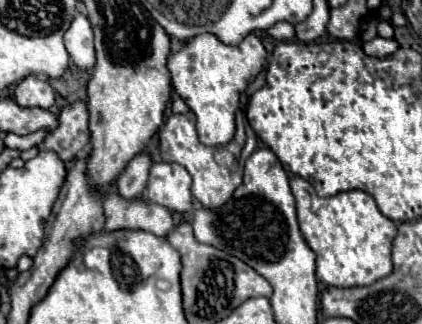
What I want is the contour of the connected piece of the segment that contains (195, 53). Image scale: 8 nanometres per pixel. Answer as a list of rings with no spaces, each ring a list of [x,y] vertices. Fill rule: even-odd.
[[[200,34],[188,40],[180,52],[168,58],[172,86],[188,104],[188,108],[196,114],[196,130],[202,144],[220,146],[234,138],[234,114],[238,110],[240,94],[260,74],[264,64],[266,50],[254,34],[248,34],[236,46],[222,44],[214,34]]]

